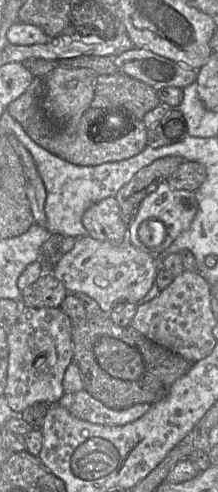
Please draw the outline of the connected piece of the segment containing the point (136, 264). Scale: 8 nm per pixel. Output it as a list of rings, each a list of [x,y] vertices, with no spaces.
[[[129,233],[128,242],[121,245],[97,240],[89,234],[77,238],[74,248],[65,253],[53,267],[53,274],[64,284],[69,293],[83,292],[87,294],[97,301],[104,313],[109,314],[125,304],[139,302],[156,283],[159,258],[133,246],[129,241]]]

